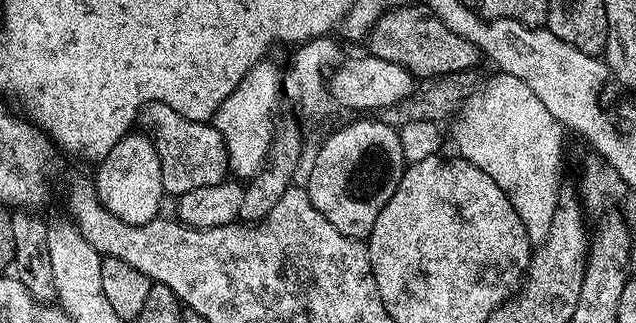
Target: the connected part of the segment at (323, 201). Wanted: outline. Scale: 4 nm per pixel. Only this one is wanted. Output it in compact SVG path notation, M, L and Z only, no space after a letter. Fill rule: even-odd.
M379 119L354 120L358 121L336 130L319 147L304 188L312 199L312 207L316 207L340 235L366 239L372 227L376 227L376 215L380 215L384 203L392 199L408 163L400 147L397 128L385 126Z

